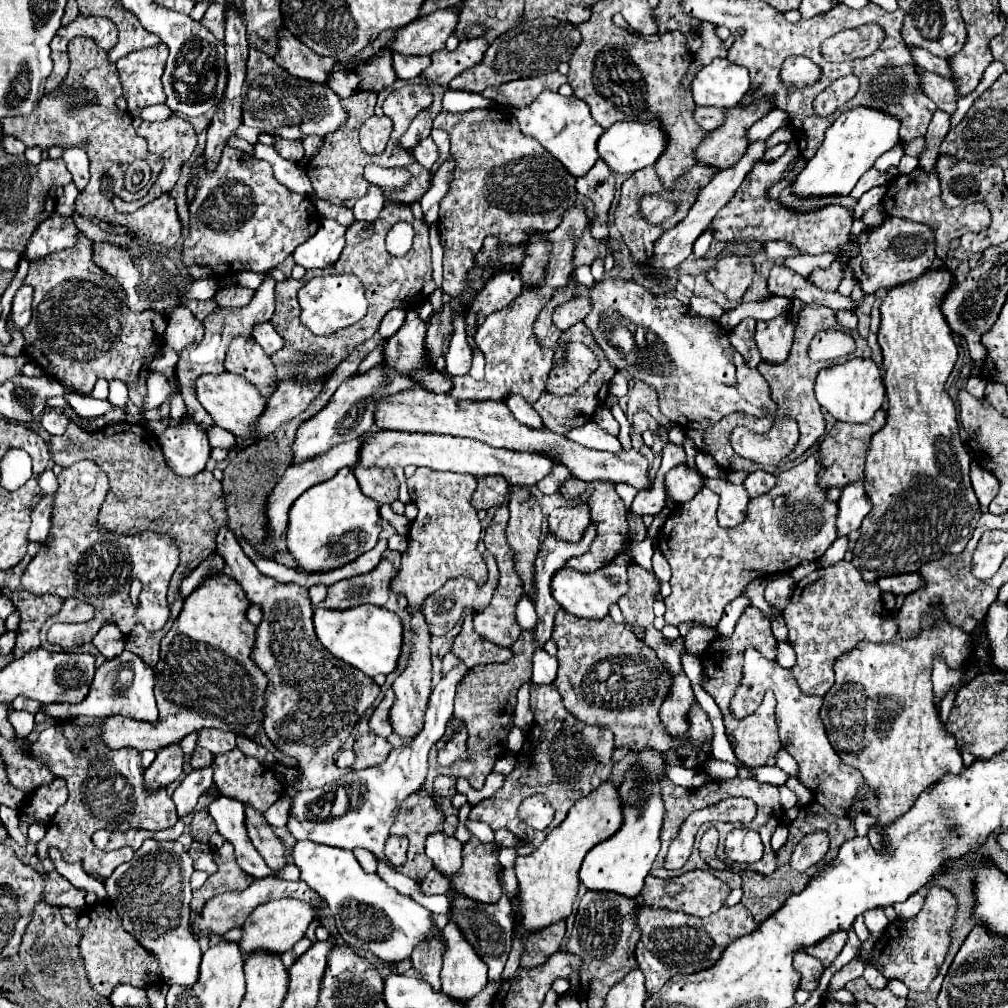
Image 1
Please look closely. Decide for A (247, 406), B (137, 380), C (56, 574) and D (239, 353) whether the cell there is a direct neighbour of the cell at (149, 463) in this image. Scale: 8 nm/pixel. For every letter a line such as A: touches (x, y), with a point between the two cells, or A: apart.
A: apart
B: apart
C: touches (107, 490)
D: apart

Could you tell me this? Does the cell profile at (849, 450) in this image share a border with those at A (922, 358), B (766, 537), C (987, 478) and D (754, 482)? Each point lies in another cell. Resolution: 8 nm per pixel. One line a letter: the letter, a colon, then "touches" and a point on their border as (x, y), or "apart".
A: touches (870, 441)
B: touches (820, 471)
C: apart
D: apart

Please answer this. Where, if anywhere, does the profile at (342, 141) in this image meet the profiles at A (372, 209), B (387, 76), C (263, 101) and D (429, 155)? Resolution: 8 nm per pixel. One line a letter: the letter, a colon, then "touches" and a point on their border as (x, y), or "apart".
A: touches (361, 197)
B: touches (369, 90)
C: touches (344, 123)
D: touches (417, 161)

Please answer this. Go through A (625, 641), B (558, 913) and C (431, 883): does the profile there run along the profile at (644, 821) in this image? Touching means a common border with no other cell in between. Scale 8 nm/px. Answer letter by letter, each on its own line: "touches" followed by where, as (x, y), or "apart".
A: touches (651, 749)
B: touches (608, 837)
C: apart

